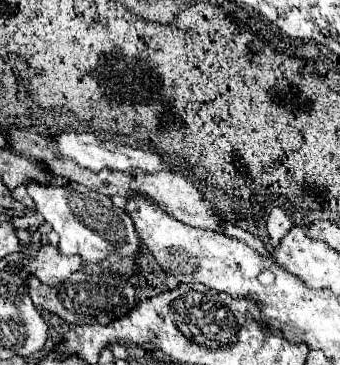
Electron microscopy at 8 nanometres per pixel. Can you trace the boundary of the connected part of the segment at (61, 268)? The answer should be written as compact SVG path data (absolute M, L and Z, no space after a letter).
M41 245L37 257L25 257L23 265L31 271L31 275L35 275L39 281L47 283L47 285L57 285L61 281L65 281L73 271L81 269L81 261L77 255L73 257L65 257L59 253L57 247L53 245Z

